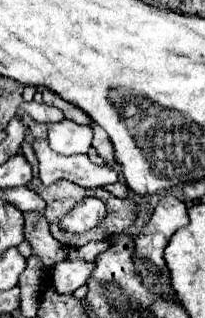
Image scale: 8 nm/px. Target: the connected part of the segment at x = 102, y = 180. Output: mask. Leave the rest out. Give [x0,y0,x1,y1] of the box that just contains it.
[34,139,118,187]

